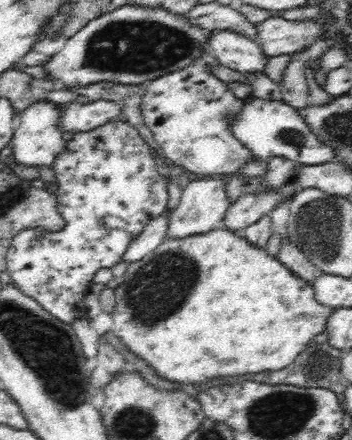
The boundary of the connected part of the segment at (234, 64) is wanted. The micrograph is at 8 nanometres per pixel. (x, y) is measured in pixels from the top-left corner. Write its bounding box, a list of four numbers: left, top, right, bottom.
[206,30,270,73]

